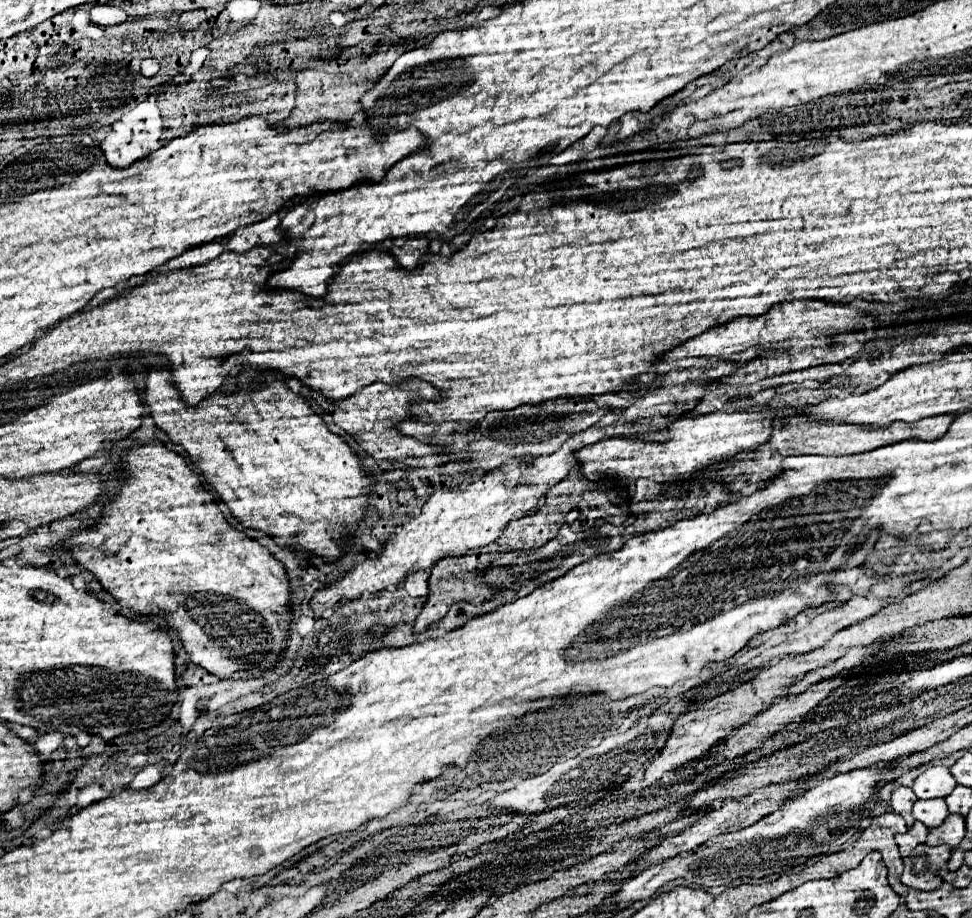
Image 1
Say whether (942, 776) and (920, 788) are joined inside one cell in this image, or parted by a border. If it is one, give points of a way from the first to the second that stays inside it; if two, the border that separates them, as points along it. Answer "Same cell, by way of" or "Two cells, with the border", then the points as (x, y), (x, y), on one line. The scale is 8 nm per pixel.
Same cell, by way of (920, 787)

